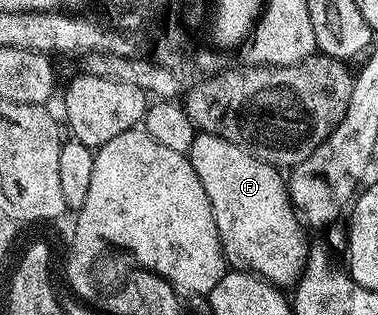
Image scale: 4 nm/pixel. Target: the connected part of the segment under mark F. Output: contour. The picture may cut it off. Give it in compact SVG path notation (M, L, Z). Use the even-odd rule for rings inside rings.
M206 132L194 135L187 155L191 166L195 166L195 174L199 174L199 182L203 182L203 190L207 190L207 198L215 214L215 226L219 230L221 249L225 251L226 265L233 270L254 273L270 284L292 285L305 269L307 239L306 229L289 200L290 191L282 173L247 150Z

